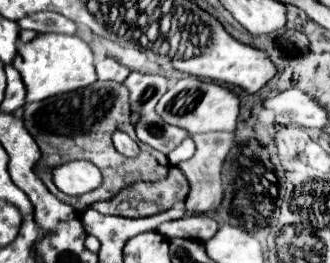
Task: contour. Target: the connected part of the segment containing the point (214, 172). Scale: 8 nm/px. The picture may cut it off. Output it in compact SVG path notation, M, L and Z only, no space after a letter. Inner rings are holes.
M216 132L216 134L196 134L194 136L196 142L196 154L194 158L178 164L182 168L182 172L186 174L186 178L190 180L190 194L186 198L186 210L194 212L194 214L204 214L204 212L212 212L220 206L222 196L224 196L224 188L222 188L222 164L230 152L230 148L236 142L236 134L234 132Z

